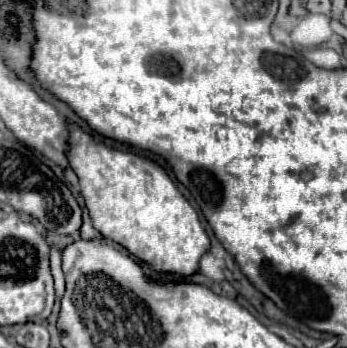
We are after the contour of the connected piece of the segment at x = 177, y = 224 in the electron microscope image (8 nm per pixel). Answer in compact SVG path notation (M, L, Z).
M70 126L72 146L68 146L70 168L80 180L82 198L94 228L120 246L136 260L146 262L158 274L192 276L198 272L202 254L210 250L196 210L178 192L170 176L154 162L130 152L98 144L78 126Z

